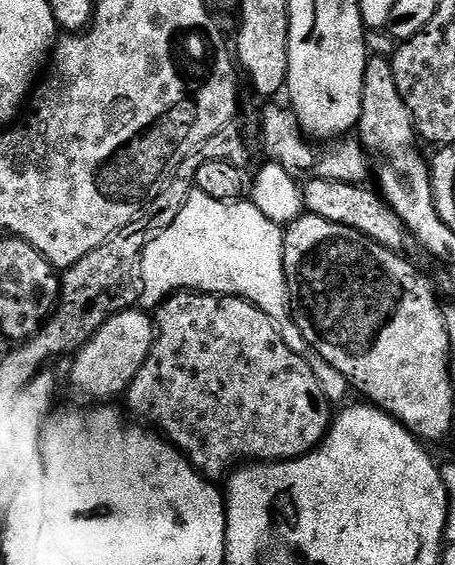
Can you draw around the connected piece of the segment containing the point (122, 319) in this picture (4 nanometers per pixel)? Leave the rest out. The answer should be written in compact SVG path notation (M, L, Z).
M129 309L120 311L110 317L90 337L86 346L75 352L72 363L72 383L84 395L89 395L92 401L112 401L115 395L123 396L128 387L138 377L138 369L146 361L153 343L156 342L154 319L147 310Z

